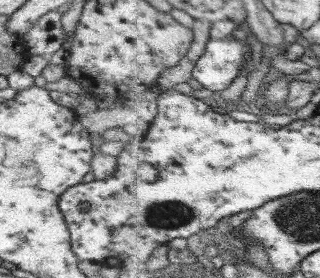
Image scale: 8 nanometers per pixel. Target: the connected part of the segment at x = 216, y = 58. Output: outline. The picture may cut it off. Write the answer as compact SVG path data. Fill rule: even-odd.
M233 36L227 39L212 38L207 42L205 54L196 63L193 76L206 88L214 91L227 90L245 70L245 64L249 64L249 70L254 67L252 50L245 40L235 39Z

